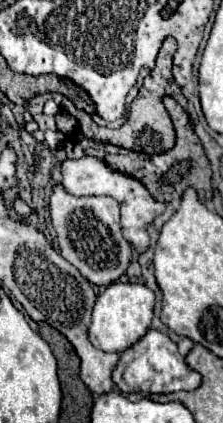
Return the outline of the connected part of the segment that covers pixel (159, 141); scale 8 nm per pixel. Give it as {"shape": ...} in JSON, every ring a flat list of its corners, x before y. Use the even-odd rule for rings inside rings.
{"shape":[[167,38,159,50,159,56,157,56,157,66,149,72,149,76,145,78,143,86,139,88,139,94,137,98,133,100,131,104,131,114,129,114,129,120,117,128,117,130,111,130,111,128,101,128,93,122,93,118,83,112,83,110,77,110,73,106,73,102,69,98,63,98,61,102,61,110,71,114,73,118,77,118,79,122,79,130,83,132,83,136,91,138,91,140,97,140,97,142,103,142,103,144,113,144,113,146,121,146,121,148,127,148,127,150,135,150,135,152,145,152,145,154,161,154,161,152,167,152,169,148,173,148,175,144,175,130,173,130,173,122,163,106,163,96,181,96,181,90,177,88,175,80,173,80,173,74,171,74,171,66,173,66,173,52,177,50,177,42,173,38]]}

